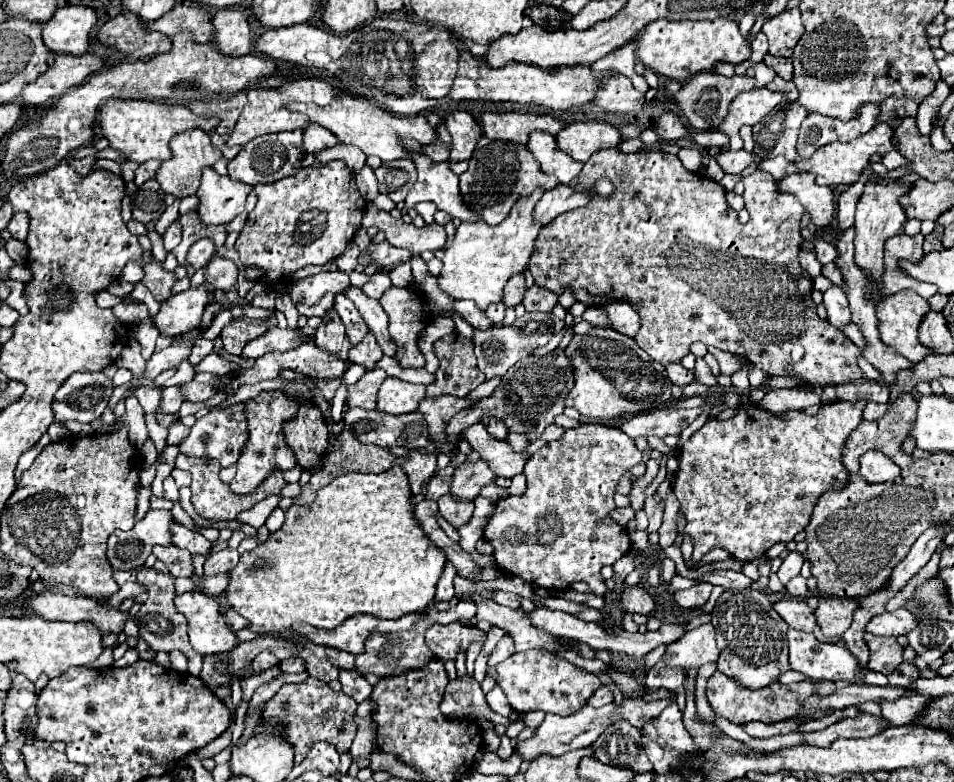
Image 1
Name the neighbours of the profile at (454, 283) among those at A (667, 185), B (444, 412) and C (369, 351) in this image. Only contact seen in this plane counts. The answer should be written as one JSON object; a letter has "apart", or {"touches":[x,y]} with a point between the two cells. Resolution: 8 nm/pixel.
{"A":{"touches":[534,245]},"B":"apart","C":"apart"}

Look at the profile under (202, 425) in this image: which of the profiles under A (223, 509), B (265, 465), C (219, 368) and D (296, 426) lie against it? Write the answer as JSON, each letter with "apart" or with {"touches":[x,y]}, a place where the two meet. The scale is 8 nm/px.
{"A":{"touches":[203,457]},"B":{"touches":[246,433]},"C":"apart","D":"apart"}

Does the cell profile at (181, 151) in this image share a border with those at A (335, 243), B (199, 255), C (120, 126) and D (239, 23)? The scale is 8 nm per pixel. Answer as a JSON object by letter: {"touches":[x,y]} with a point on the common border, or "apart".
{"A":"apart","B":"apart","C":{"touches":[178,133]},"D":"apart"}

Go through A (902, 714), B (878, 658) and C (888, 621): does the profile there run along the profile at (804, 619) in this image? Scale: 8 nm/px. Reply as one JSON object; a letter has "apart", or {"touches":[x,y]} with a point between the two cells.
{"A":"apart","B":"apart","C":"apart"}

